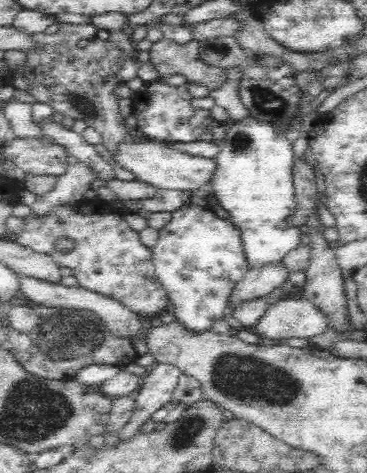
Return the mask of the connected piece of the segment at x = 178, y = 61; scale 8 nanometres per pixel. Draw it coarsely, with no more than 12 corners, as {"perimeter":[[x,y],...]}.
{"perimeter":[[163,38],[149,50],[161,76],[184,75],[210,91],[227,72],[208,65],[199,42]]}

